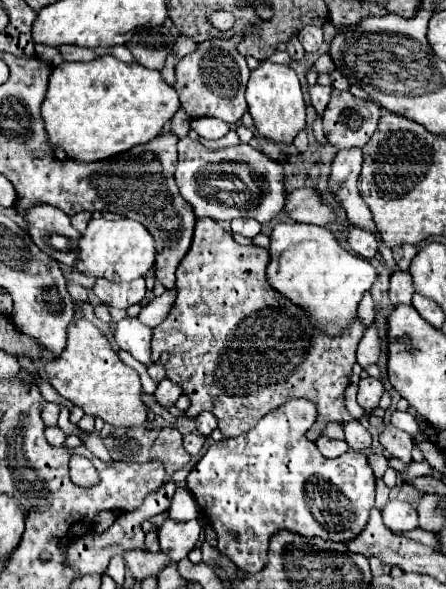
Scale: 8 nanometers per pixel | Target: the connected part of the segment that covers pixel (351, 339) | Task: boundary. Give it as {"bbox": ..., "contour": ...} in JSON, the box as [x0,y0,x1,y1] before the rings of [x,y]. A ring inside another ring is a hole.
{"bbox":[152,219,364,441],"contour":[[[198,219],[192,245],[176,271],[178,297],[168,317],[152,331],[152,361],[164,361],[166,375],[188,395],[188,417],[200,411],[210,411],[218,419],[224,437],[238,437],[290,399],[308,399],[318,409],[318,419],[306,433],[316,441],[330,421],[352,421],[344,407],[344,391],[350,385],[348,373],[356,363],[356,345],[362,339],[364,327],[360,319],[342,337],[326,337],[310,325],[302,309],[274,291],[266,281],[268,249],[256,245],[238,245],[232,233],[220,229],[214,219]]]}

